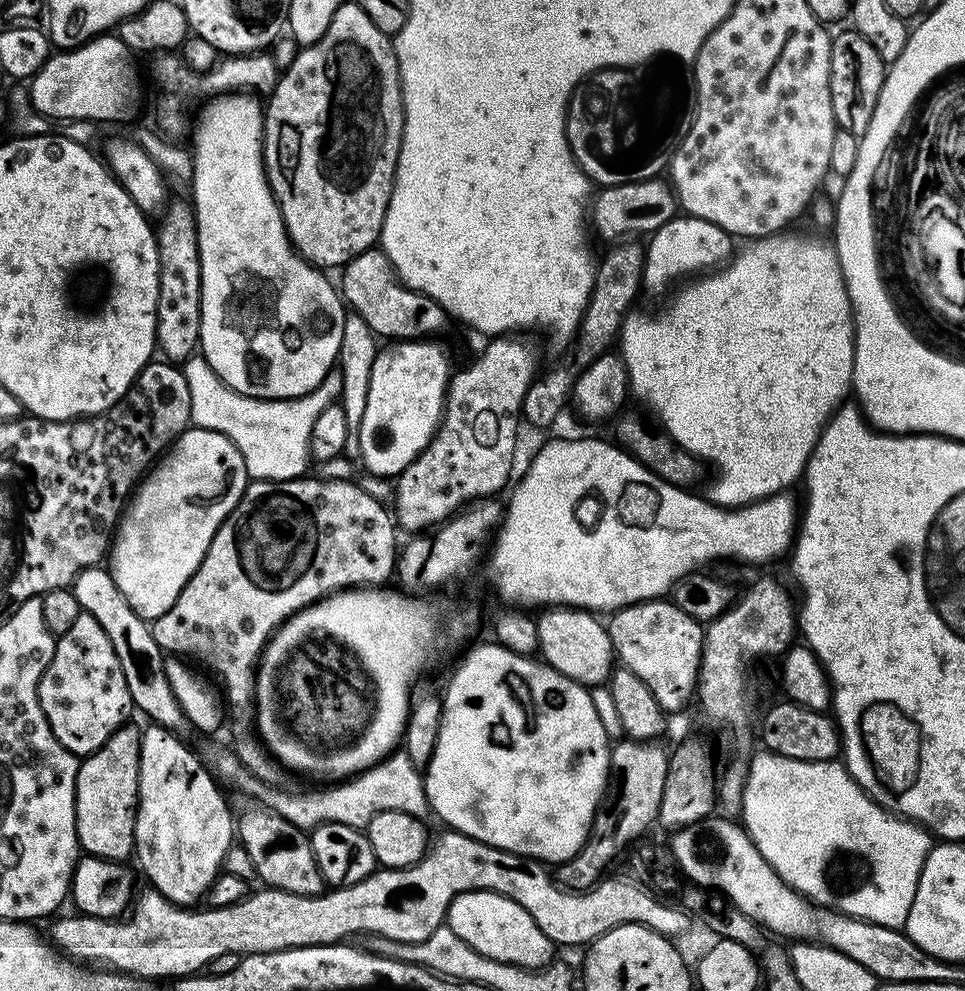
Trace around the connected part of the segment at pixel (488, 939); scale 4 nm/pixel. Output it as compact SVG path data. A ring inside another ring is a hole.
M464 892L460 896L455 896L448 908L446 927L454 930L454 934L458 934L462 942L474 946L478 954L486 954L486 958L494 958L498 962L510 962L523 968L542 968L546 964L551 964L554 959L552 940L546 938L542 930L538 930L538 922L534 922L534 918L530 918L530 914L526 914L526 910L518 906L518 902L497 892Z

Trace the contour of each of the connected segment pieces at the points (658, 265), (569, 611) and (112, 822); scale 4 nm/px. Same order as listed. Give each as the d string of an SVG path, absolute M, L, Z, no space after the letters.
M678 216L649 237L645 247L643 289L662 293L672 280L692 272L704 272L725 263L733 253L733 237L713 223L696 217Z
M552 606L538 616L538 652L545 664L558 670L566 678L585 686L600 686L607 681L614 667L612 643L608 629L587 610Z
M129 722L123 724L114 734L110 734L110 738L106 738L106 742L98 750L94 750L89 756L80 760L80 769L76 775L76 841L79 842L81 849L89 857L97 860L115 860L124 862L133 855L136 847L136 806L140 802L140 737L141 729L134 726L135 723Z

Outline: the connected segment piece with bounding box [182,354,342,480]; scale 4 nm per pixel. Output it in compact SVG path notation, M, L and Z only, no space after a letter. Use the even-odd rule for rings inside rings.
M199 354L188 357L182 371L190 389L192 424L222 433L234 441L252 480L299 479L310 464L309 442L315 419L326 406L335 403L342 392L342 374L338 366L328 371L326 378L310 394L290 400L260 400L238 395L214 374L213 368Z

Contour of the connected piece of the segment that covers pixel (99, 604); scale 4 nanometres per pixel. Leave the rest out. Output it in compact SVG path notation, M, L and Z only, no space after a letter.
M97 566L82 570L71 582L74 598L78 598L78 606L85 616L92 616L102 630L106 630L106 638L110 638L110 646L114 646L114 654L118 654L118 666L122 666L122 675L126 678L126 690L130 690L130 698L137 709L140 708L149 716L153 725L169 730L181 730L189 727L189 720L179 705L174 691L167 681L164 664L166 653L154 642L154 634L149 621L144 620L126 602L122 590L118 590L118 582L114 582L111 571L107 567Z

